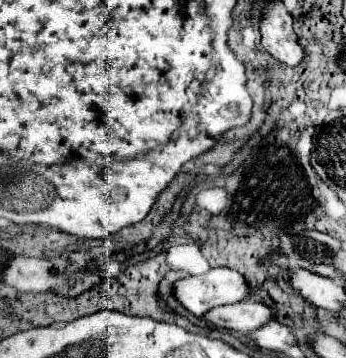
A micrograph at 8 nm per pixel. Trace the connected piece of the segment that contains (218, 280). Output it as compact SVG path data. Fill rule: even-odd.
M212 268L202 276L190 276L172 284L176 300L194 316L206 314L214 306L240 302L248 296L244 278L230 268Z

